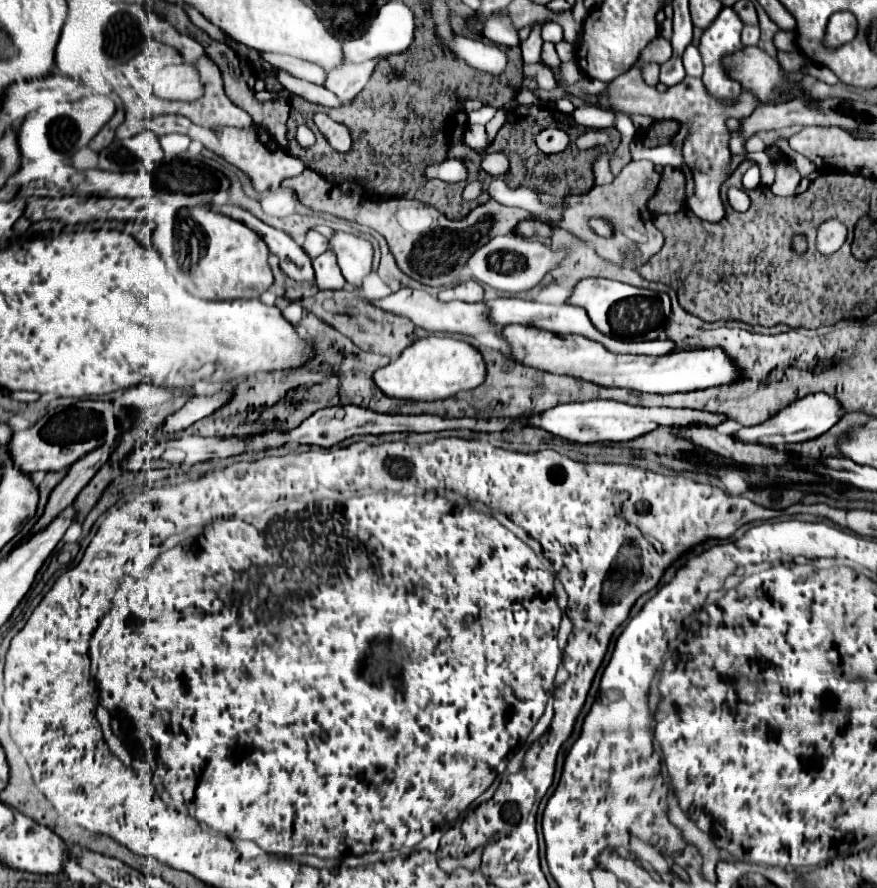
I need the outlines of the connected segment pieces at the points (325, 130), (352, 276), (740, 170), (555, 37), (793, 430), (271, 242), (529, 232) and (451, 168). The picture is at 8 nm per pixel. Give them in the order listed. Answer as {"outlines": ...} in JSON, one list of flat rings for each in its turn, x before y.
{"outlines":[[[320,112,316,114,316,126,326,136,326,140,332,144,334,150,348,152,348,128,344,124,338,124]],[[334,230,330,238,330,250,336,254,346,282,360,286,364,276,370,274,372,268,372,244,356,234]],[[748,160,748,162,742,162,742,164,736,168,736,172,734,172,734,174,732,174,732,176,730,176,730,178,728,178,724,184,722,184,722,198,724,198,724,194,726,194,726,188,728,188,728,186,742,188,742,182,740,182,740,178,744,176,744,172,746,172,746,170,748,170,752,164,754,164,754,162,752,162,752,160]],[[548,22,543,25,541,36,544,41,542,46,544,44,554,44,555,48,555,44,563,40,563,30,558,24]],[[824,392,808,394,808,396,788,404,786,408,778,410,766,422,758,424,758,426,750,426,750,428,740,428,734,436,738,436,740,440,750,440,752,444,770,444,770,446,782,448,786,444,814,440,816,436,824,434,826,430,830,430,840,420,840,412,842,412,842,404,834,396,824,394]],[[232,204,210,206,210,210,216,210,228,218,234,218,242,224,248,224,248,228,256,230,264,238,268,248,272,246,272,254,276,254,280,258,280,268,288,278,292,278,294,282,314,282,312,260,286,232,264,224,262,220,252,216,248,210,242,210,242,208,232,206]],[[526,220,526,222,520,222,514,230,518,236,524,236,524,238,532,238,532,236,552,236,552,228,546,228,546,226,540,226,538,222,534,220]],[[446,158,442,162,436,162,436,164,430,164,426,170,424,170,424,176,426,180,442,180,442,182,464,182,468,176,466,176,466,166,456,160,456,158]]]}

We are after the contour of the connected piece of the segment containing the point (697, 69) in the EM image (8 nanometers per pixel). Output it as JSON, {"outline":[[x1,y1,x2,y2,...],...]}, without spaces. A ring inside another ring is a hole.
{"outline":[[690,44,684,50,682,62,684,62,684,70,688,76,702,76,702,56,694,44]]}

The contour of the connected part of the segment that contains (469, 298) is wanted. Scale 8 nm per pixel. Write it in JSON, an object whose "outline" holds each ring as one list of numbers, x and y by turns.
{"outline":[[464,282,454,288,444,288,438,294,440,300,462,300,462,302,480,302,482,300,482,286,478,282]]}

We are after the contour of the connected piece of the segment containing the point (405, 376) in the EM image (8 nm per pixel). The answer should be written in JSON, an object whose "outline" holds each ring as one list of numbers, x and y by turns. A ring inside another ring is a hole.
{"outline":[[426,336,408,346,396,360,378,368,372,378,376,386,390,398,408,400,444,400,460,390,476,388,484,382,486,368,482,354,464,340,450,336]]}

